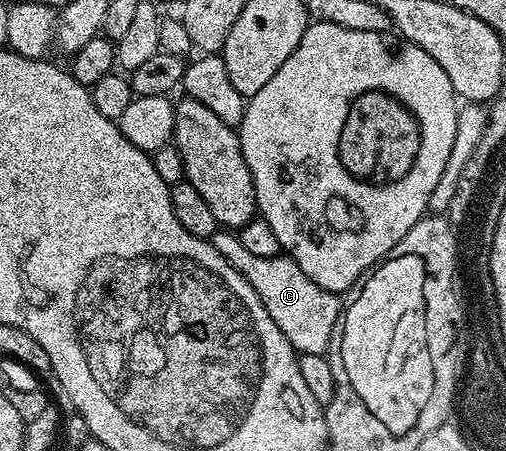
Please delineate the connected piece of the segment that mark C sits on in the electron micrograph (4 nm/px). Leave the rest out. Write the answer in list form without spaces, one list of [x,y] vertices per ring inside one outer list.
[[[220,229],[212,242],[214,248],[246,278],[248,285],[256,289],[256,297],[260,297],[264,309],[268,309],[268,317],[276,321],[276,329],[288,337],[295,352],[303,355],[326,355],[329,352],[340,323],[339,296],[335,292],[320,289],[320,285],[316,285],[316,281],[312,281],[312,277],[308,277],[308,273],[304,273],[304,269],[300,269],[300,265],[296,265],[296,261],[285,253],[257,255],[244,249],[237,234],[229,230]]]

